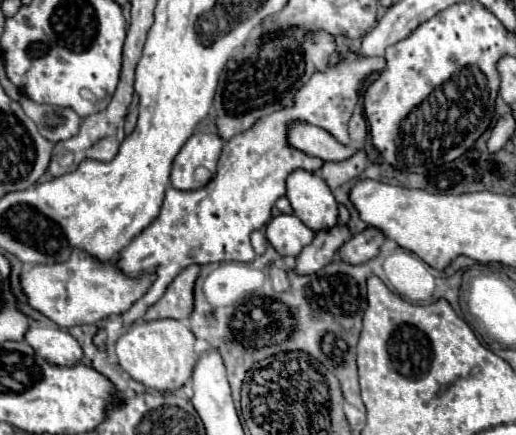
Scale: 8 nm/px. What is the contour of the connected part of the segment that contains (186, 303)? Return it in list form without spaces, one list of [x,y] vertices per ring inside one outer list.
[[[190,264],[184,268],[174,282],[168,286],[166,294],[146,312],[144,320],[156,320],[156,318],[176,318],[184,320],[194,310],[194,282],[200,274],[198,264]]]

